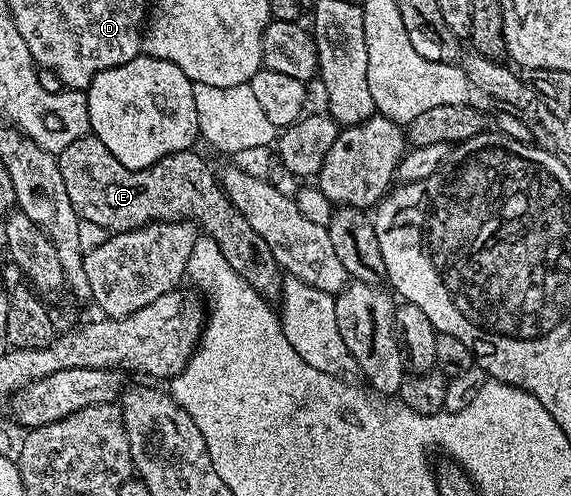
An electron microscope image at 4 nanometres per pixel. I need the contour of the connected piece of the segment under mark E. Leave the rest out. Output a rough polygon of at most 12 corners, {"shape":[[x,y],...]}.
{"shape":[[99,138],[56,154],[110,234],[188,219],[266,299],[283,273],[193,149],[128,169]]}

